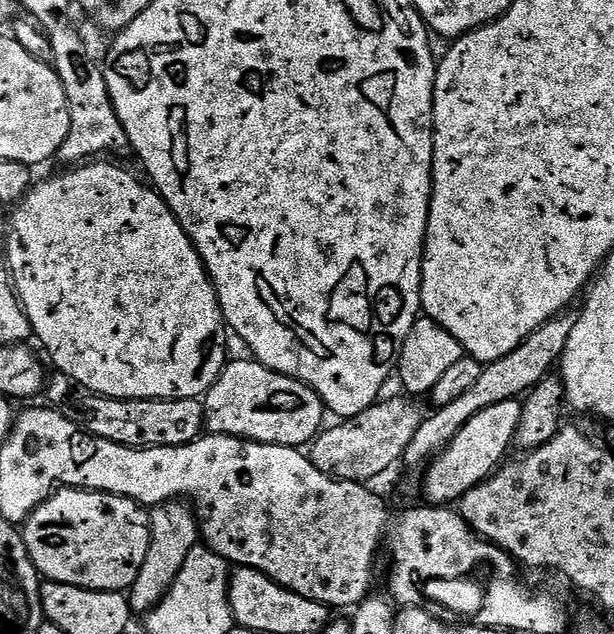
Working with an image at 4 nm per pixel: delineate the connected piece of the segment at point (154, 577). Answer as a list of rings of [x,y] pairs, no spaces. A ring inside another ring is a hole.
[[[185,500],[161,502],[152,507],[149,510],[149,531],[151,544],[147,548],[147,560],[143,560],[143,568],[139,568],[139,576],[135,576],[135,584],[127,591],[130,611],[140,616],[148,615],[163,600],[171,584],[175,584],[175,576],[179,576],[187,556],[199,544],[197,516],[192,505]]]

